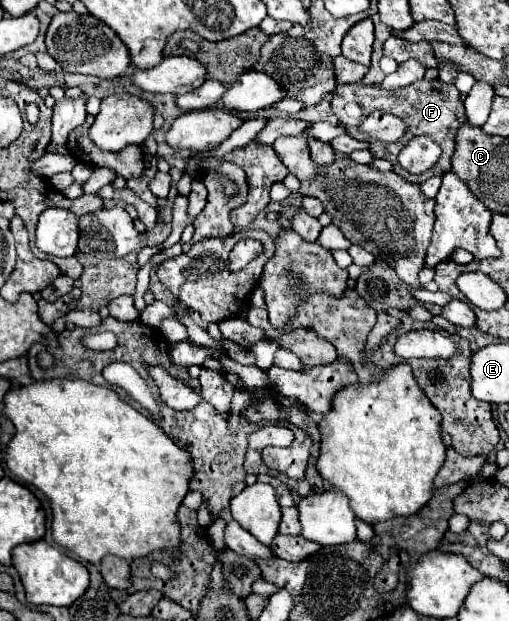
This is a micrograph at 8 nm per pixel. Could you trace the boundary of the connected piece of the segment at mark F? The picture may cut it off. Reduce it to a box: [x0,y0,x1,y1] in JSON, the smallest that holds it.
[330,80,466,184]

